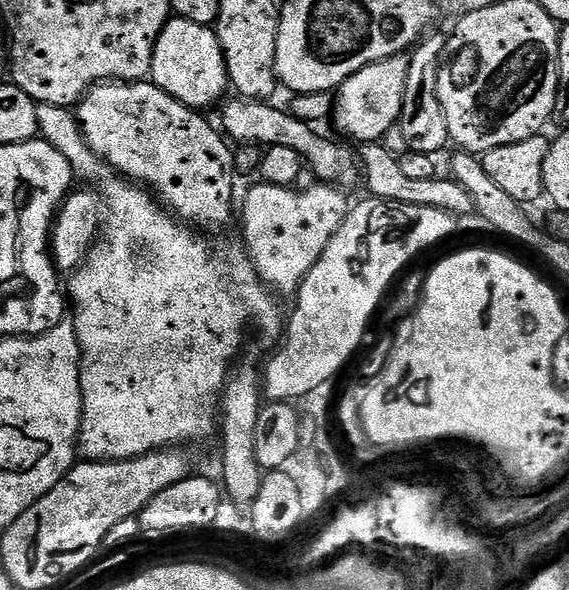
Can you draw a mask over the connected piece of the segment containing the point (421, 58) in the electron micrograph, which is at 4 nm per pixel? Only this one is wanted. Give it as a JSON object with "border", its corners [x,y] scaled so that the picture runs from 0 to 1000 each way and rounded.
{"border":[[[754,59],[726,81],[721,95],[722,115],[717,117],[715,144],[708,158],[703,217],[719,254],[768,264],[770,254],[791,242],[787,212],[770,169],[770,115],[784,90],[786,61]]]}

